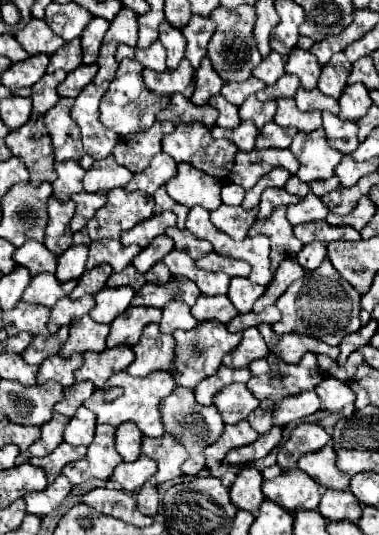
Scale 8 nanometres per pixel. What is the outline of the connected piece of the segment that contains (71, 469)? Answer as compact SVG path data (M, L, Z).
M99 424L85 458L67 464L63 468L63 474L69 478L71 484L81 484L89 478L107 480L121 462L123 458L115 450L115 428Z

